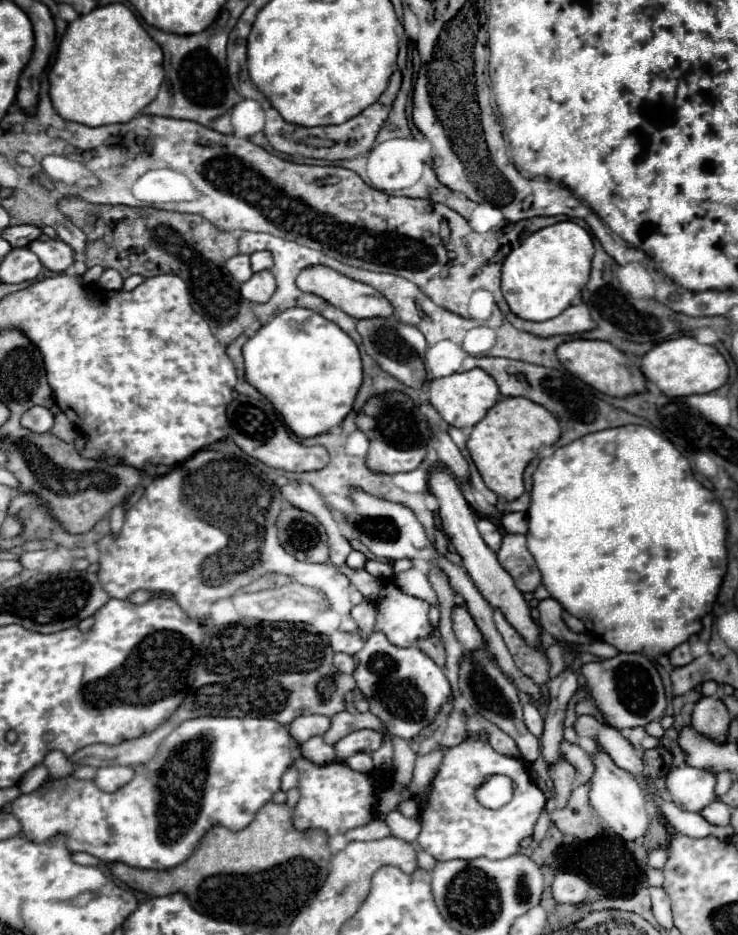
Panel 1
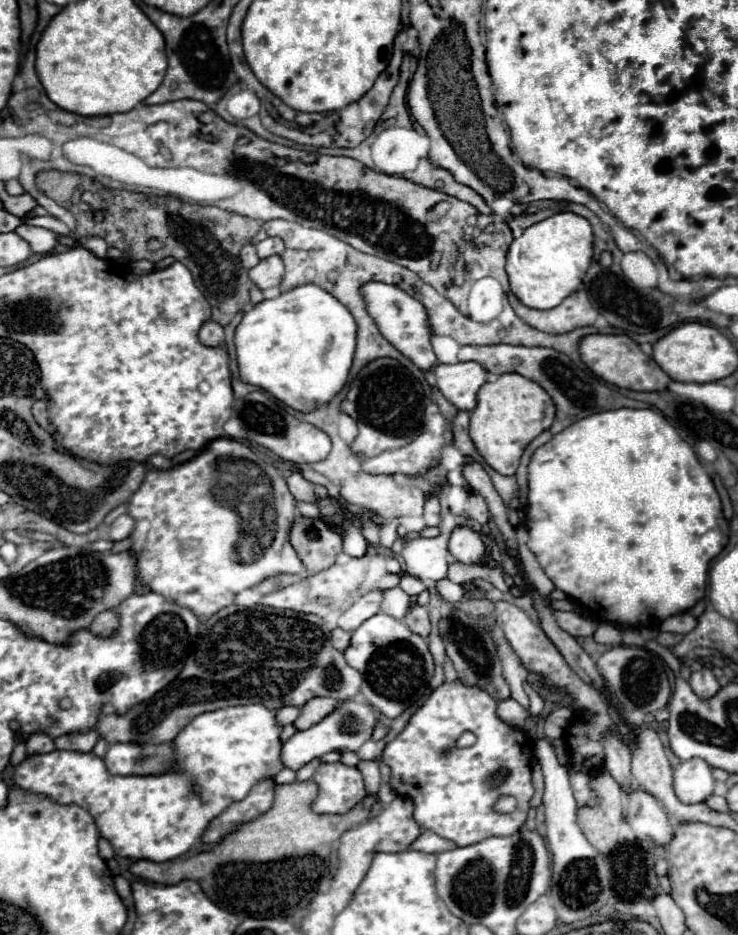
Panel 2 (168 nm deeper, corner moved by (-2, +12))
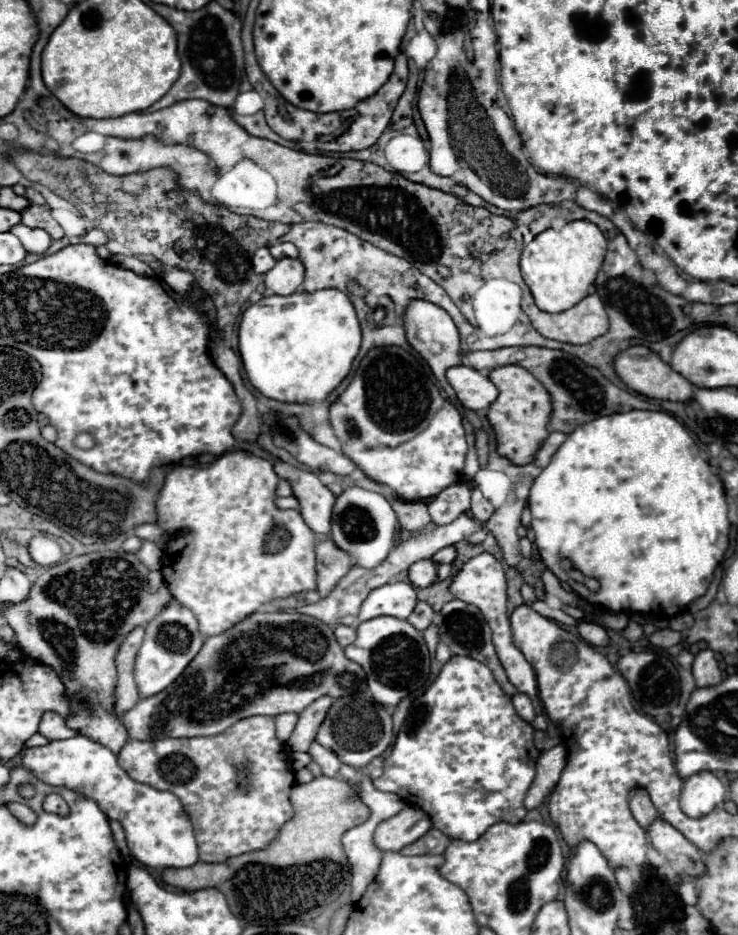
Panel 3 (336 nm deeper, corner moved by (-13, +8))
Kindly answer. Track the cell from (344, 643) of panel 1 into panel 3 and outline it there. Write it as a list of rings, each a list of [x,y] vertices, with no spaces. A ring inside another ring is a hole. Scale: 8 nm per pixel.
[[[390,583],[374,589],[358,613],[358,621],[368,621],[380,615],[408,619],[416,607],[416,591],[410,583]]]

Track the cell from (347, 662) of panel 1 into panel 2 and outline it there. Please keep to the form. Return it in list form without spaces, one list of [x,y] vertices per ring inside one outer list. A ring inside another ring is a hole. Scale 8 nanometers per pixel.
[[[333,629],[333,633],[331,633],[331,643],[335,645],[335,649],[339,649],[339,651],[347,649],[349,641],[351,641],[351,635],[349,635],[347,631],[343,631],[343,629]]]

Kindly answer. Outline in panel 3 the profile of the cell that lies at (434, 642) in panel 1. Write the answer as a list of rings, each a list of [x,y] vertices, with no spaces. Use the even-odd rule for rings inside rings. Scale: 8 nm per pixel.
[[[418,601],[414,613],[408,617],[410,625],[414,625],[414,627],[420,629],[420,631],[428,629],[430,623],[432,623],[432,619],[434,619],[434,609],[432,609],[426,601]]]

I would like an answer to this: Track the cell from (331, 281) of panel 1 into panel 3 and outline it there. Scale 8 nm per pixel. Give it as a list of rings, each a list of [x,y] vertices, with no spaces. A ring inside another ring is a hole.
[[[412,299],[406,305],[406,311],[404,311],[404,329],[406,329],[408,343],[424,357],[424,361],[430,365],[432,373],[436,375],[436,379],[444,387],[446,369],[450,369],[452,365],[460,365],[460,337],[458,337],[458,329],[454,325],[454,321],[450,319],[450,315],[434,303],[428,303],[428,301],[422,301],[422,299]],[[434,343],[440,345],[440,351],[432,355],[430,347]]]

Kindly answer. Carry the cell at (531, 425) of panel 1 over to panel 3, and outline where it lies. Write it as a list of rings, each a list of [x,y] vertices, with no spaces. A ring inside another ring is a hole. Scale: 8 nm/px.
[[[518,365],[498,367],[490,371],[488,377],[500,391],[498,399],[488,407],[488,423],[496,435],[496,453],[514,465],[528,465],[550,435],[550,393],[546,393],[544,385]]]

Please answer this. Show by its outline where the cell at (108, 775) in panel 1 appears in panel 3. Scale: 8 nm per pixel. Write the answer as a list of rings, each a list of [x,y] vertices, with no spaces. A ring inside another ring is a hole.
[[[248,717],[232,727],[228,727],[224,733],[214,737],[192,737],[192,739],[160,739],[160,741],[128,741],[122,751],[118,753],[118,765],[138,783],[152,785],[160,791],[174,793],[182,805],[184,811],[190,815],[198,849],[200,849],[200,861],[206,863],[222,863],[230,857],[238,857],[248,851],[264,849],[278,833],[278,829],[292,817],[290,807],[290,789],[294,785],[294,771],[290,767],[290,749],[286,743],[278,741],[274,733],[274,719],[272,717]],[[236,765],[248,765],[250,767],[250,791],[242,793],[236,789]]]

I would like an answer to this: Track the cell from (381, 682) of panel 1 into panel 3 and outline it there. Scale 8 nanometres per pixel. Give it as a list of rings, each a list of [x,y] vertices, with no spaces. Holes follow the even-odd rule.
[[[376,617],[356,627],[356,641],[344,649],[346,657],[356,661],[368,675],[372,697],[386,707],[396,707],[408,695],[420,695],[428,689],[430,653],[424,633],[398,617]]]

